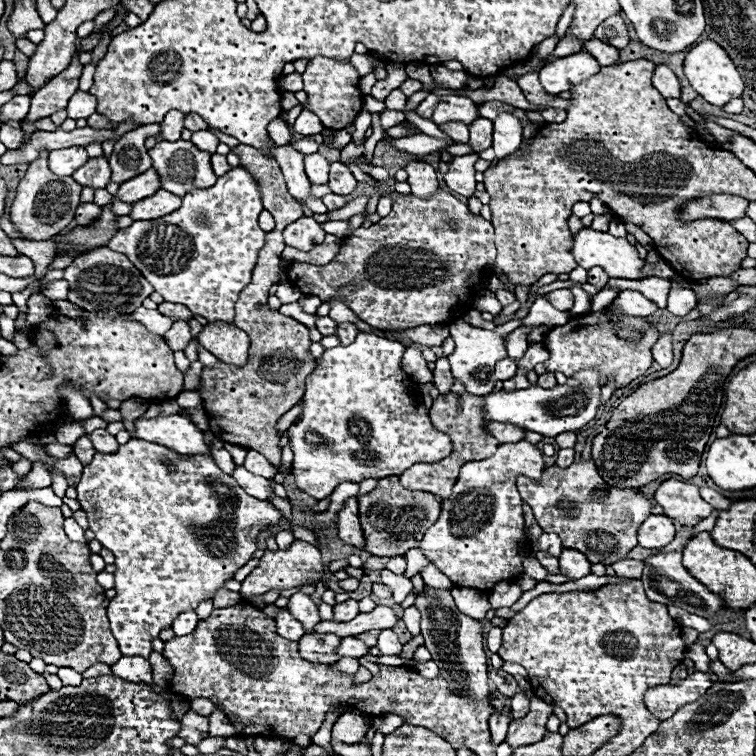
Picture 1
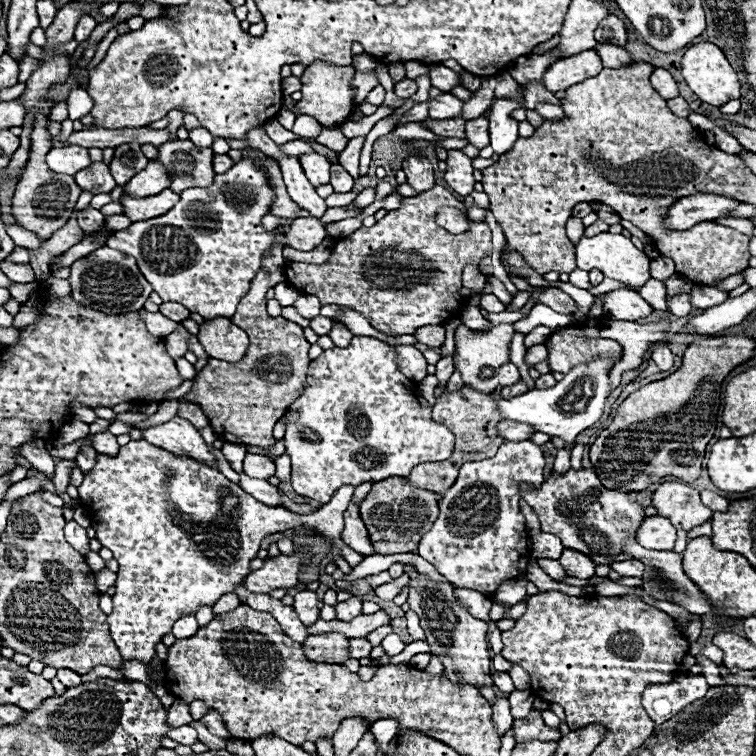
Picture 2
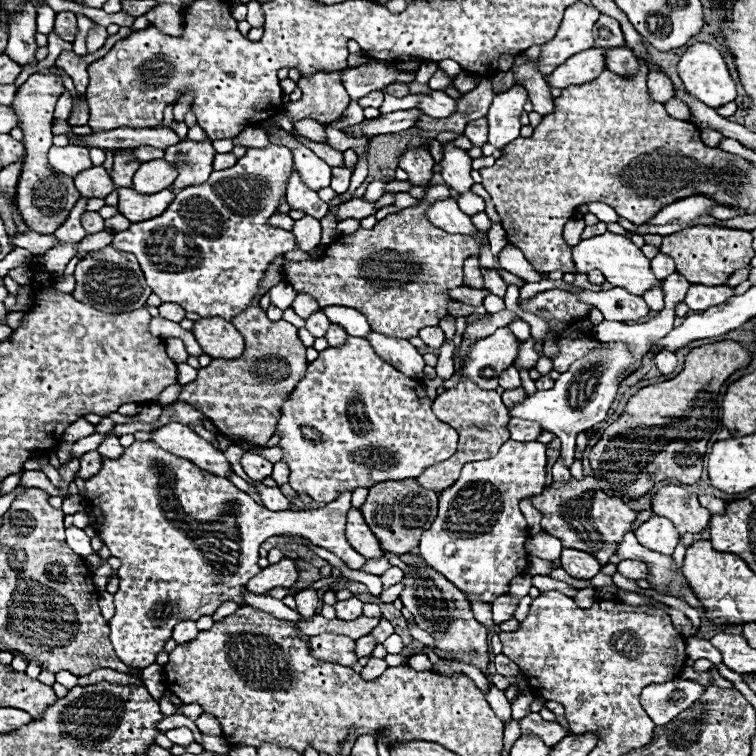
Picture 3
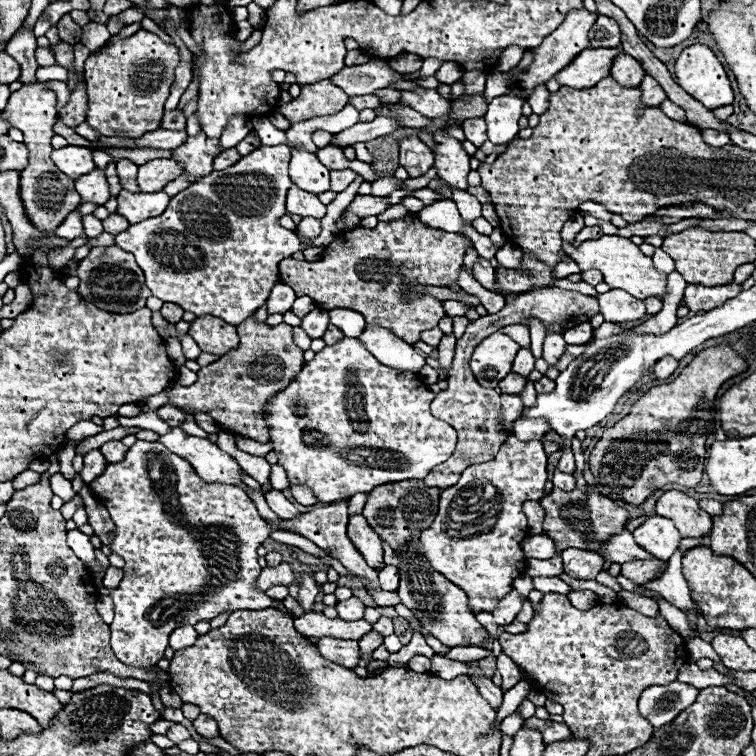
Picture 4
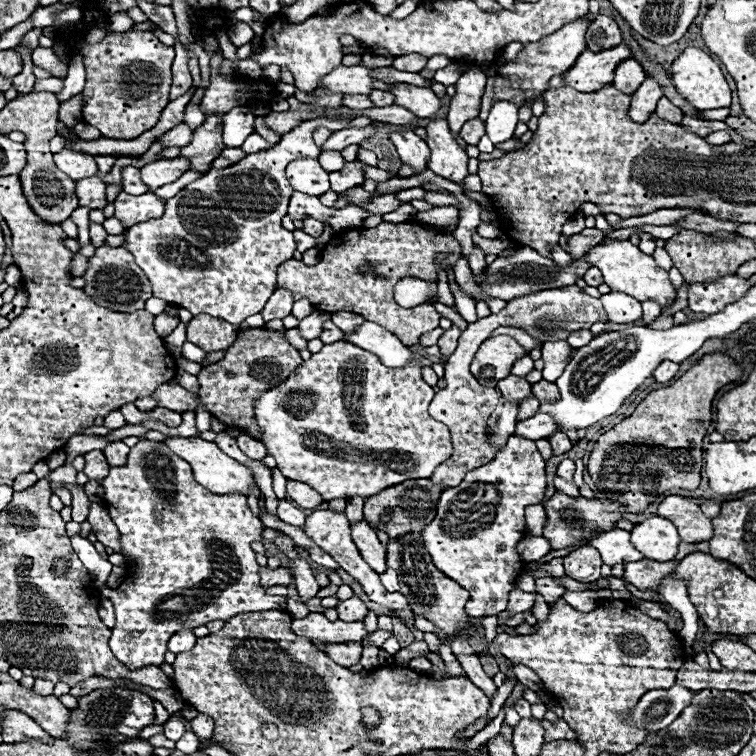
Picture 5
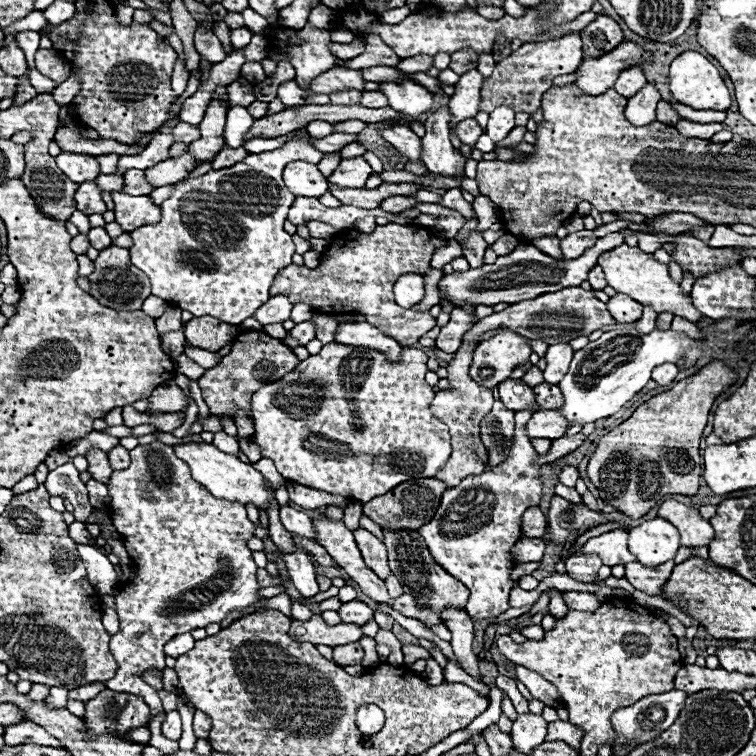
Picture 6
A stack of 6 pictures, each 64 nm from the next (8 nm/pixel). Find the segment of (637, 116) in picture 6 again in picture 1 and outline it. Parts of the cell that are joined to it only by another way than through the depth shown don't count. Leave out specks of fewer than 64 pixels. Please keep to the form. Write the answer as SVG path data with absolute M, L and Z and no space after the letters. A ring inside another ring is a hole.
M658 64L656 70L654 70L654 78L652 78L654 86L660 90L660 94L664 98L680 98L680 80L678 76L664 64Z

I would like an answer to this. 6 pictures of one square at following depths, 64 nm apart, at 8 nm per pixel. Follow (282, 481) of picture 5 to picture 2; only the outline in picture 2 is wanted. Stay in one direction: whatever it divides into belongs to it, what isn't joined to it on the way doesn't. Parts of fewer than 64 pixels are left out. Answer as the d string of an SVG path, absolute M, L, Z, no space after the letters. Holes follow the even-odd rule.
M282 454L276 460L276 476L280 480L290 480L290 456L288 454Z

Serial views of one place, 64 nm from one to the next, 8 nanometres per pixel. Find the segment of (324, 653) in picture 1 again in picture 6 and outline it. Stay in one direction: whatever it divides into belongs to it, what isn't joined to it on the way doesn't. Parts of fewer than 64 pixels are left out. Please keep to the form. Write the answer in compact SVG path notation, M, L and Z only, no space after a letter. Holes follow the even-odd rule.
M352 642L352 644L346 644L346 646L334 646L332 648L332 656L334 656L336 664L352 666L352 664L360 664L362 662L364 650L362 650L362 646L358 642Z

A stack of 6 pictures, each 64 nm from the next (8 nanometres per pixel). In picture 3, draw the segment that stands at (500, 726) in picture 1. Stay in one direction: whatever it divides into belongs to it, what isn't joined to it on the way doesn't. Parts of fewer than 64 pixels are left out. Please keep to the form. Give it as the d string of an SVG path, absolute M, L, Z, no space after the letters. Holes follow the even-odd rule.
M490 684L490 692L486 694L486 700L490 702L492 710L496 712L496 716L498 716L504 724L508 724L508 722L512 720L512 714L510 714L510 702L506 700L506 696L504 696L502 690L496 690L496 686Z

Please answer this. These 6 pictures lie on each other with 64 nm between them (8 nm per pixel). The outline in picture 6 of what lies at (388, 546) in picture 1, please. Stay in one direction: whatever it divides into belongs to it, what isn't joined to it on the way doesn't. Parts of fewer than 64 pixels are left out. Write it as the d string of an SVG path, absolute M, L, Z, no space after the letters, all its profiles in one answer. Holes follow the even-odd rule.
M418 478L408 480L396 486L394 490L386 492L384 496L372 498L364 504L364 514L372 518L376 524L380 524L384 530L418 530L420 526L428 524L434 518L436 506L440 504L440 498L448 486L444 482L436 482L436 478Z

